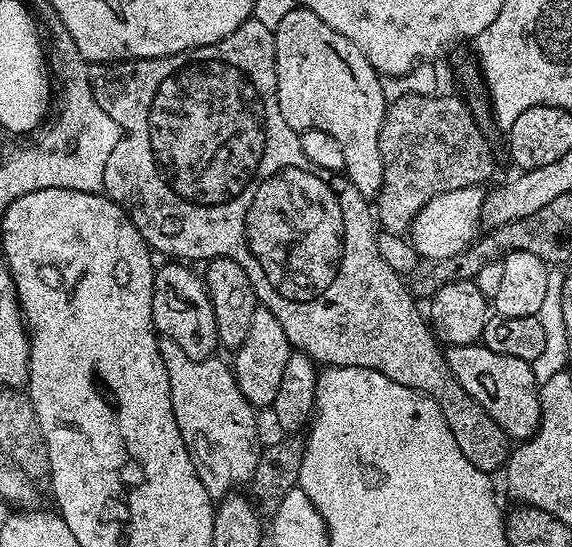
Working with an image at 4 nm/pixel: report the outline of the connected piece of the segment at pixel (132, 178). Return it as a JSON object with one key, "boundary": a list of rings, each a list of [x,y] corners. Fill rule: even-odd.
{"boundary":[[[255,20],[244,21],[239,28],[231,31],[227,39],[219,39],[219,43],[211,43],[203,47],[188,49],[175,55],[166,57],[138,57],[132,61],[118,61],[116,63],[93,63],[89,65],[89,82],[91,91],[95,95],[95,103],[115,119],[122,134],[119,143],[115,143],[115,151],[107,158],[107,168],[103,171],[103,193],[115,202],[128,215],[131,223],[143,235],[150,250],[158,254],[166,253],[166,258],[180,259],[185,263],[208,263],[214,257],[235,259],[243,271],[247,271],[247,279],[251,279],[251,287],[255,287],[258,302],[271,315],[279,319],[284,334],[290,341],[292,348],[299,353],[305,353],[313,362],[321,367],[363,367],[374,369],[387,379],[395,379],[395,383],[403,383],[403,387],[411,387],[420,393],[426,393],[443,411],[443,419],[447,419],[447,427],[451,427],[451,435],[455,435],[455,443],[459,443],[459,451],[479,467],[479,471],[496,474],[509,459],[511,452],[510,438],[483,411],[483,407],[451,375],[451,367],[447,367],[445,349],[438,341],[428,320],[417,310],[418,298],[414,297],[410,286],[401,282],[401,277],[385,262],[377,241],[373,238],[375,217],[371,212],[370,202],[361,192],[350,183],[348,177],[341,173],[332,173],[323,167],[315,167],[307,155],[303,155],[303,147],[298,130],[287,127],[287,119],[283,119],[283,111],[279,111],[279,95],[277,94],[277,64],[275,63],[275,39],[273,30],[263,27],[263,23]]]}

